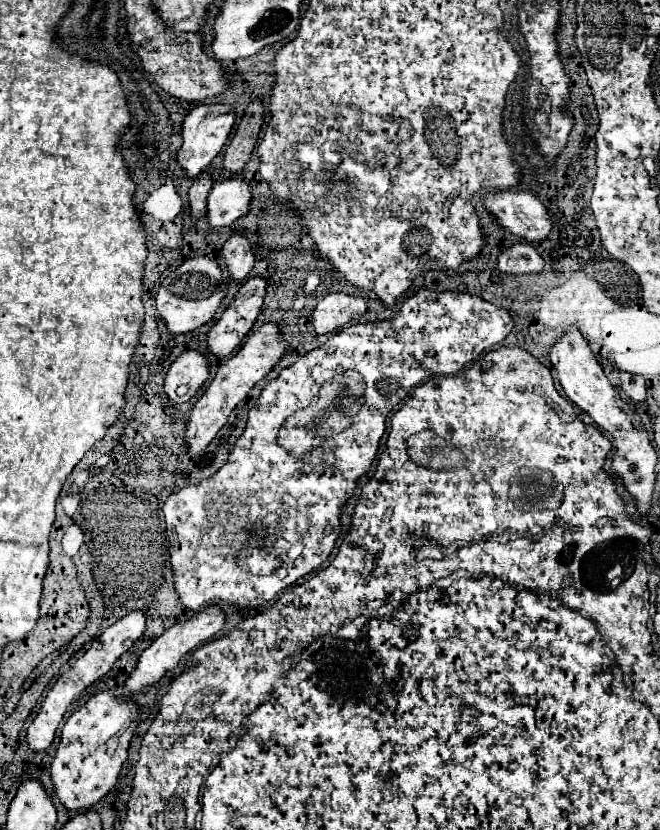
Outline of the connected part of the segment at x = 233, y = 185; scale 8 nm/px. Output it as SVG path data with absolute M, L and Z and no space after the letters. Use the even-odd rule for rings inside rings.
M232 175L230 179L216 183L208 195L206 219L210 227L220 229L246 215L250 197L250 185L242 179L242 175Z

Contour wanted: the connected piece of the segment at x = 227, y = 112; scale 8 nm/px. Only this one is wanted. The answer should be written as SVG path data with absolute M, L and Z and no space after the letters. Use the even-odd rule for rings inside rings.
M198 105L184 117L182 131L180 131L182 147L178 149L176 161L190 179L198 177L204 171L204 167L218 155L218 151L224 147L230 135L232 125L234 125L234 113L226 105Z

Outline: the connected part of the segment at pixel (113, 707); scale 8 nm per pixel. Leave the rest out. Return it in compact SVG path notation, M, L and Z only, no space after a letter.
M100 691L92 695L68 717L50 767L54 795L66 811L88 811L116 785L118 773L128 755L130 739L136 731L136 717L138 709L126 699L116 699L114 691Z

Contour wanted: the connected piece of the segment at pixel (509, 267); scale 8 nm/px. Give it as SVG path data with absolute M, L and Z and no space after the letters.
M516 243L512 247L502 249L502 253L498 255L498 269L508 275L540 273L540 271L544 271L544 265L546 265L546 261L528 243Z

